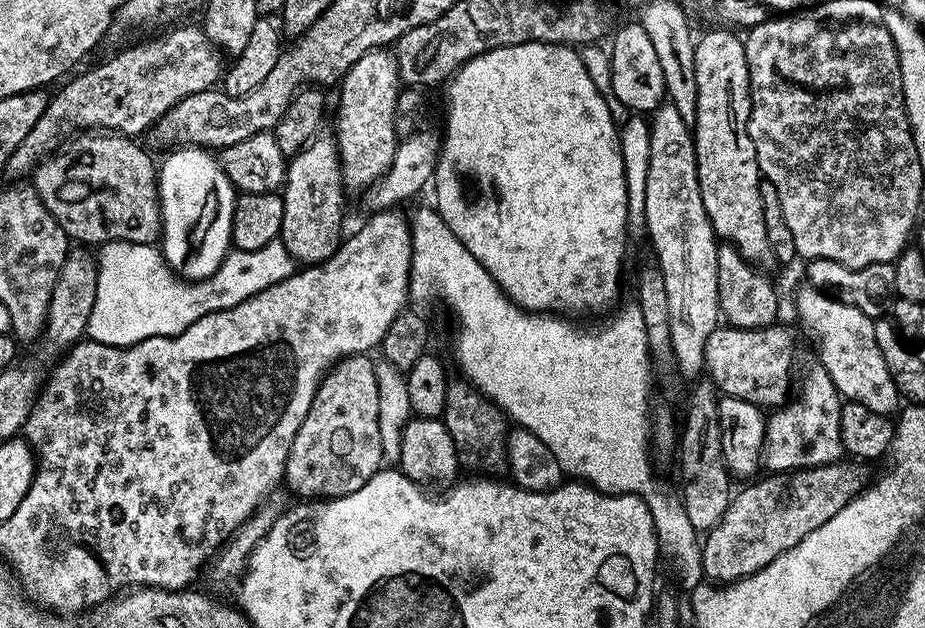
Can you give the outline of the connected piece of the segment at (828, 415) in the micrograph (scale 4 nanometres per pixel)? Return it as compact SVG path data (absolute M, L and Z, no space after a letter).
M813 366L800 380L800 393L793 395L783 406L767 417L764 426L762 464L769 473L787 474L803 468L835 464L845 455L840 434L842 397L830 374Z

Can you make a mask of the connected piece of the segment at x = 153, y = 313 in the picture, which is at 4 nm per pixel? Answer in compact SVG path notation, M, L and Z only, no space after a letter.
M277 238L258 250L236 248L229 251L214 274L205 280L189 282L168 267L159 247L111 240L98 248L96 301L87 335L119 348L127 348L129 344L137 344L151 336L177 336L198 322L198 318L223 308L233 308L238 302L282 282L297 268L297 261Z

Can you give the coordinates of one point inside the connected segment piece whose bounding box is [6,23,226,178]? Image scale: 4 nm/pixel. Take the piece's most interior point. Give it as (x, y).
(127, 94)

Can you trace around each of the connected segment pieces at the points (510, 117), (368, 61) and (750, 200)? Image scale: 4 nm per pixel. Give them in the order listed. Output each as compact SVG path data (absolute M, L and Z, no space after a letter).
M526 42L495 48L466 61L447 81L447 88L448 126L444 132L444 144L442 140L438 148L434 177L434 207L444 219L445 226L466 245L474 258L478 258L478 262L482 262L482 266L496 279L509 300L521 308L534 312L559 310L564 314L600 312L608 307L611 309L612 300L620 296L620 271L624 268L624 251L628 248L628 191L618 120L612 117L612 112L608 109L609 101L598 90L598 86L594 86L584 65L583 55L567 43Z
M382 47L362 54L362 58L358 58L358 62L354 62L354 66L350 66L350 70L344 75L344 79L340 81L338 91L340 91L340 101L336 104L334 139L336 148L340 152L340 169L344 175L345 189L352 191L353 188L357 194L360 194L371 188L380 177L386 175L389 166L394 162L398 143L396 107L402 91L402 81L395 51Z
M724 26L719 27L714 29L713 32L706 33L704 37L701 35L696 41L696 49L694 50L694 74L698 78L698 110L696 111L696 123L694 125L698 186L702 190L702 206L706 206L706 214L710 218L712 229L716 231L717 237L721 241L734 245L742 254L742 258L746 258L752 265L764 266L767 260L771 261L773 259L773 254L770 250L770 238L766 238L766 222L762 214L762 198L760 197L760 181L762 177L760 175L760 167L756 161L754 142L748 133L748 123L750 122L750 114L752 113L752 83L750 82L750 74L748 73L746 50L744 49L744 40L732 33L735 31L729 30Z

